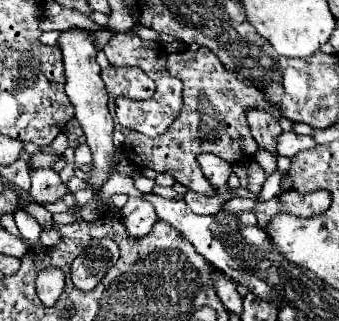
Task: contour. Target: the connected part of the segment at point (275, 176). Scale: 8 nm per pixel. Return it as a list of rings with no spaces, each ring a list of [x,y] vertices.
[[[275,170],[275,172],[267,178],[267,182],[263,184],[261,194],[259,194],[259,196],[261,196],[259,200],[263,202],[263,200],[271,200],[271,198],[275,198],[275,196],[281,192],[281,190],[279,190],[279,182],[281,182],[281,172]]]

